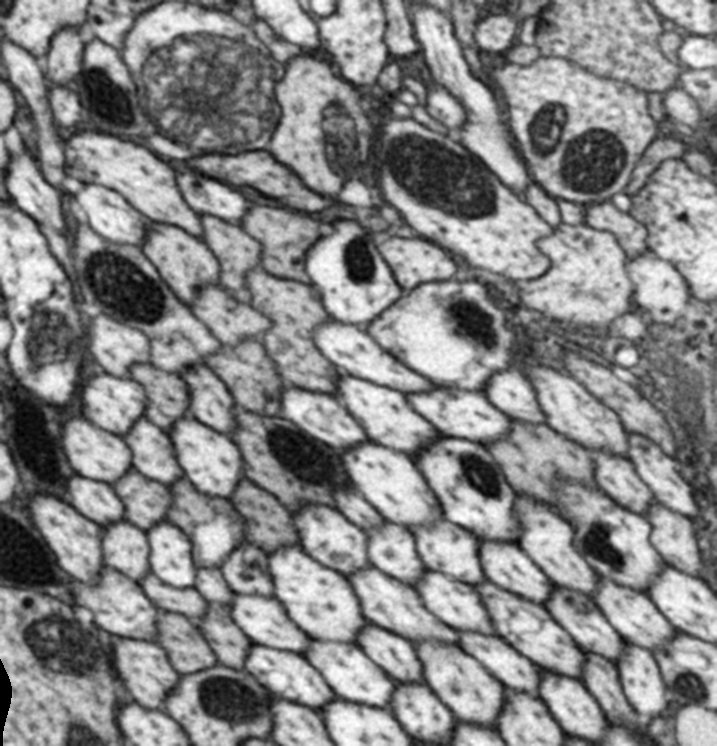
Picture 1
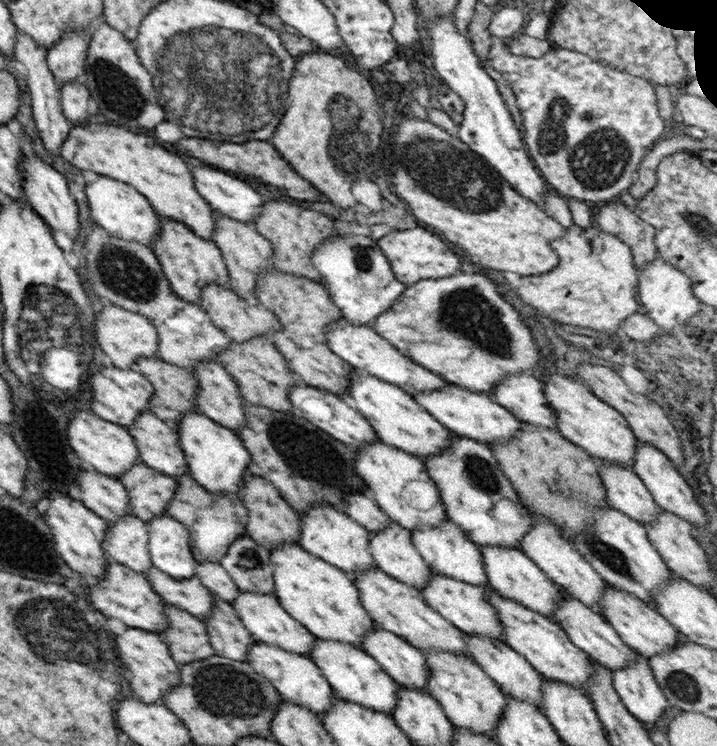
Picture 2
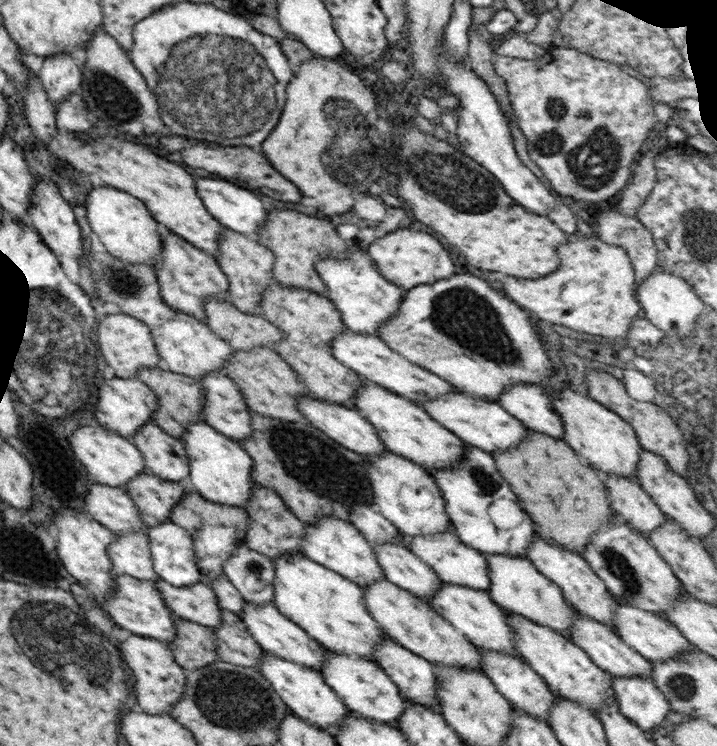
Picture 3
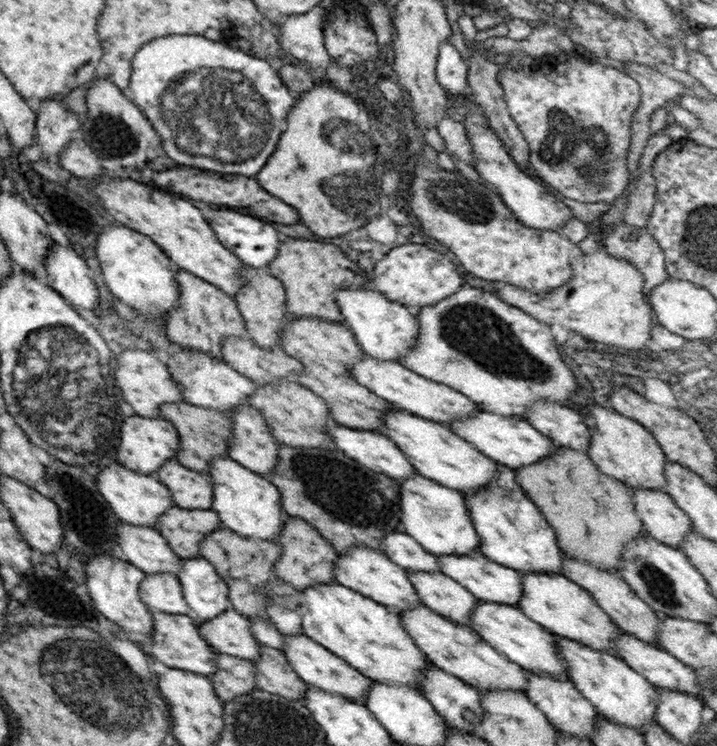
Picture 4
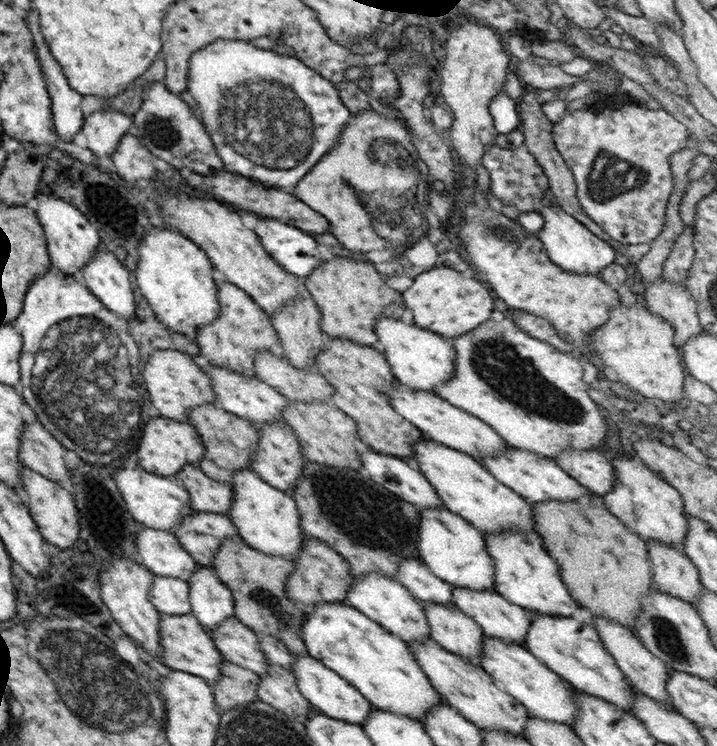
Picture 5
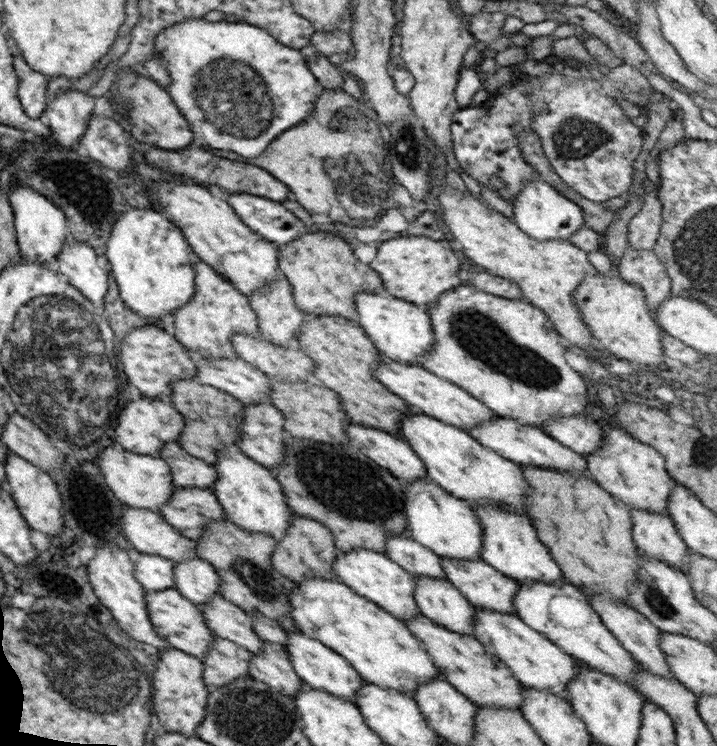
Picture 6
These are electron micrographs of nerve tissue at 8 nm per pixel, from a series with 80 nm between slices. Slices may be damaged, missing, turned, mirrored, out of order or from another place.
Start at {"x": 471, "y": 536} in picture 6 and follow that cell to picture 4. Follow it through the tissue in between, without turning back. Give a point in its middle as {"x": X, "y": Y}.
{"x": 435, "y": 516}

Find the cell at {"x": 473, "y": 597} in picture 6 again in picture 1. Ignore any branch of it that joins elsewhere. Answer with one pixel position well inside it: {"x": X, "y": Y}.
{"x": 447, "y": 549}

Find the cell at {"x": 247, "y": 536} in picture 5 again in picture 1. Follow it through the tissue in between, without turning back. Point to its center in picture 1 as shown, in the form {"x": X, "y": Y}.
{"x": 211, "y": 461}

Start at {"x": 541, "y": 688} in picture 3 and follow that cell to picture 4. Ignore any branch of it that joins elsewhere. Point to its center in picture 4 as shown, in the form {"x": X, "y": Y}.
{"x": 567, "y": 709}

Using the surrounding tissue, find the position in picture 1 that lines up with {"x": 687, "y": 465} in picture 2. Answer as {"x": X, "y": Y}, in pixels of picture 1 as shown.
{"x": 693, "y": 468}

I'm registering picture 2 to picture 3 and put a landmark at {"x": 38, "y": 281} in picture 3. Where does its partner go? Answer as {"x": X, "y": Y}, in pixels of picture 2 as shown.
{"x": 46, "y": 277}

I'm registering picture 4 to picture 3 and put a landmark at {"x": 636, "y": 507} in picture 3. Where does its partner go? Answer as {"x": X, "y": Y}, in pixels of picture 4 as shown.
{"x": 654, "y": 508}

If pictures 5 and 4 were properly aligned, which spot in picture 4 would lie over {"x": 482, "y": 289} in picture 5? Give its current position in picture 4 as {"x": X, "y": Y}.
{"x": 451, "y": 264}

